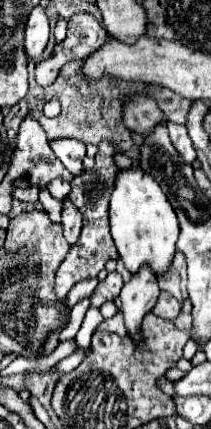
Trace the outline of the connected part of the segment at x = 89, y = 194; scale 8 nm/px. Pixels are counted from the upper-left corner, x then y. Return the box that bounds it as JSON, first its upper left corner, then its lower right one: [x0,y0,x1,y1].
[56,139,120,297]

